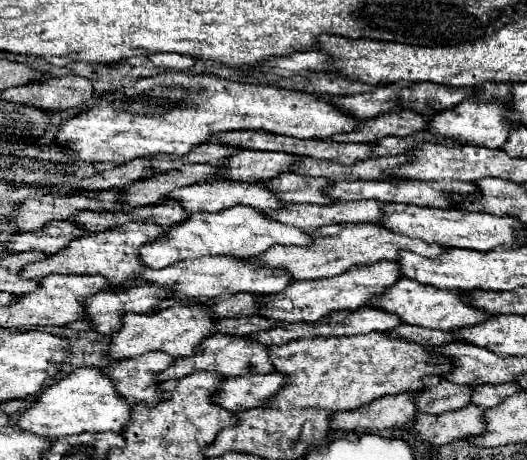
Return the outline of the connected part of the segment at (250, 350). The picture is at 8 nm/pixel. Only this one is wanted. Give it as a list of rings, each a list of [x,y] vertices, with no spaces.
[[[212,334],[202,340],[202,344],[196,348],[192,356],[186,358],[176,358],[162,374],[156,374],[156,382],[166,382],[166,380],[176,380],[182,376],[188,376],[192,372],[216,372],[222,378],[228,376],[246,376],[246,374],[270,374],[274,368],[270,366],[270,356],[266,354],[264,346],[258,346],[250,342],[248,338],[240,336],[224,336],[224,334]]]

